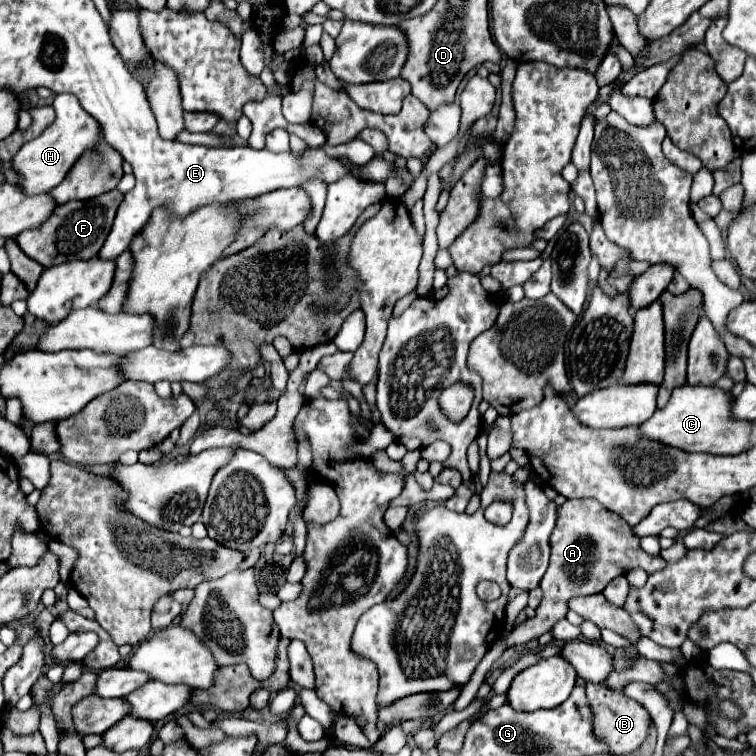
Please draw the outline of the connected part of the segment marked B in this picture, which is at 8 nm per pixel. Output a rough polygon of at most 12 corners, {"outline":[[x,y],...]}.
{"outline":[[587,684],[593,732],[613,754],[645,742],[651,716],[639,702]]}

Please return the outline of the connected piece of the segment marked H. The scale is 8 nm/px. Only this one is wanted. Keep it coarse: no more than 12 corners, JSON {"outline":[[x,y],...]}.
{"outline":[[77,96],[11,160],[27,196],[45,194],[99,140]]}

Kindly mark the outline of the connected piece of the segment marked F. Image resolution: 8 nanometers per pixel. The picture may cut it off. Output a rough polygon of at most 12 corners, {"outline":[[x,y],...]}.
{"outline":[[123,194],[55,206],[15,240],[43,268],[89,260]]}

